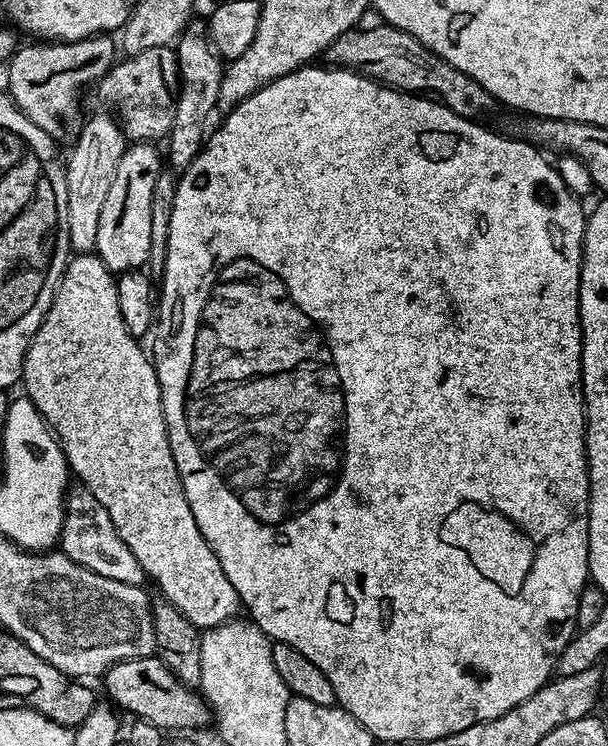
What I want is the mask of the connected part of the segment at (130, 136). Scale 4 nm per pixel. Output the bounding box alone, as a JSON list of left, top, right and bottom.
[100,47,180,142]

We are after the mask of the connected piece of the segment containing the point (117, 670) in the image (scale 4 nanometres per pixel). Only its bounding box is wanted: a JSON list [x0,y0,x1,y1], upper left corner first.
[102,655,213,730]

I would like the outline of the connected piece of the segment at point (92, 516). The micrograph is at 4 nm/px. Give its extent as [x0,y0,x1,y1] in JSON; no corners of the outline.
[59,487,146,586]

